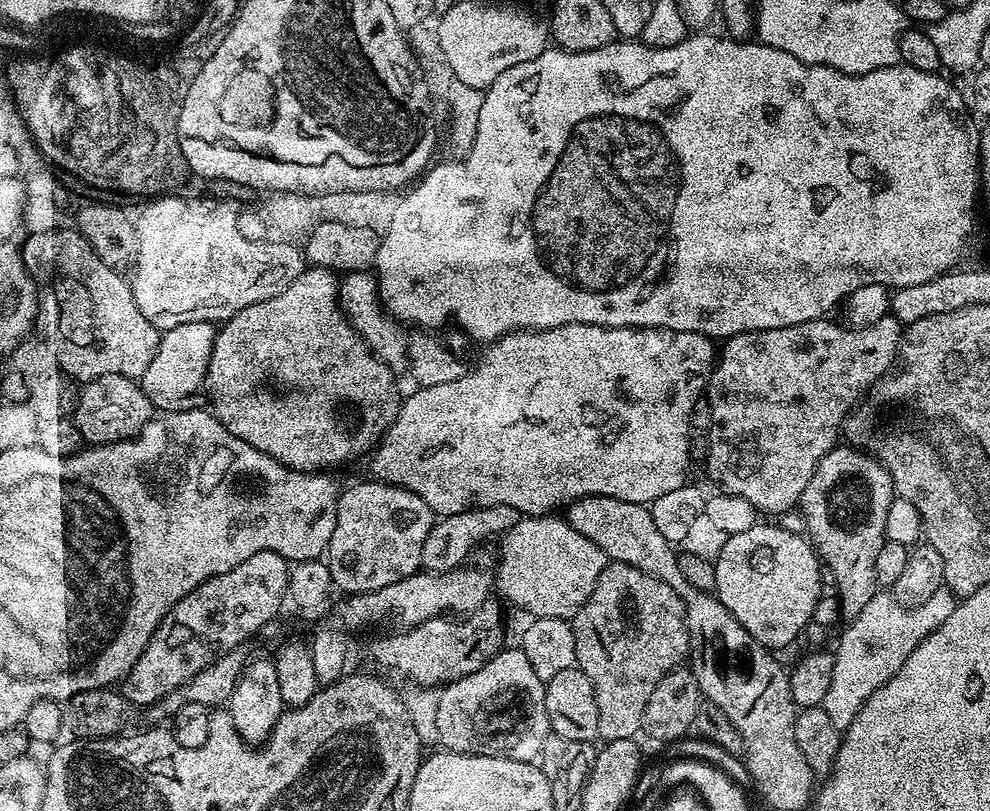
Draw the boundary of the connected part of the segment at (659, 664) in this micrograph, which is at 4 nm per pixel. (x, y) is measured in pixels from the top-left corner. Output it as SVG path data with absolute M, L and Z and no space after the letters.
M612 562L604 568L594 588L594 594L590 594L590 598L580 607L580 613L571 621L571 626L576 639L576 663L585 672L586 677L590 678L590 683L594 690L594 698L597 699L599 739L604 742L633 739L637 735L635 732L642 728L644 724L646 702L650 702L650 694L654 694L654 686L658 686L658 682L662 682L662 678L666 678L666 674L670 674L676 668L681 667L689 655L688 616L684 613L683 600L678 598L678 594L674 590L670 590L670 586L666 586L666 582L662 582L658 578L654 578L629 564Z

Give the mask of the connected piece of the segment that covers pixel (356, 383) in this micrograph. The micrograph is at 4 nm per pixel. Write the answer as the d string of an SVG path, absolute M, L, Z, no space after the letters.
M319 266L309 267L295 280L282 294L270 298L266 302L258 302L254 306L246 306L238 315L227 321L216 337L216 349L212 352L212 366L210 369L210 392L216 399L214 415L242 442L250 442L262 454L270 454L278 462L282 462L287 468L293 468L299 472L311 472L313 474L324 474L328 468L340 468L359 456L367 457L375 449L376 445L384 438L385 432L395 423L401 411L402 395L396 389L397 373L388 368L383 361L376 357L375 353L368 348L368 343L357 334L352 323L348 321L345 309L338 299L338 276L335 271L321 268Z

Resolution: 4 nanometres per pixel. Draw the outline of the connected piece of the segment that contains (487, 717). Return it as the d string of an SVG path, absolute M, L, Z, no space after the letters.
M505 647L491 656L481 668L474 670L474 674L443 685L438 702L438 734L453 752L469 756L505 756L511 760L535 761L552 732L550 718L547 716L545 685L545 681L534 674L534 666L530 666L530 658L526 658L523 648Z

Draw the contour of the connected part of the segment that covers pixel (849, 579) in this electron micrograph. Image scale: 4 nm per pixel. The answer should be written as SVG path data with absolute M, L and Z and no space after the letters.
M855 446L840 447L829 448L818 462L814 478L810 478L806 490L800 495L798 508L821 561L834 570L839 615L850 621L862 614L878 591L874 561L886 539L886 514L890 514L894 483L892 475L879 460Z

